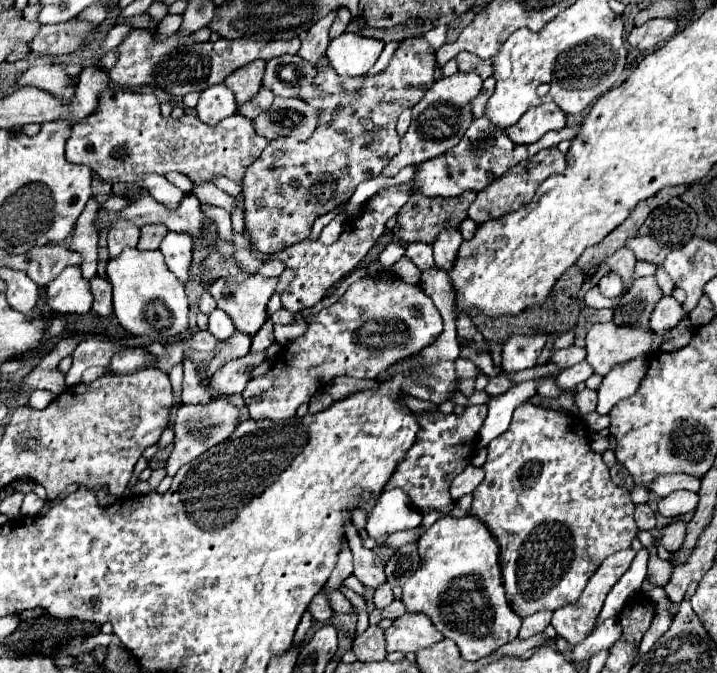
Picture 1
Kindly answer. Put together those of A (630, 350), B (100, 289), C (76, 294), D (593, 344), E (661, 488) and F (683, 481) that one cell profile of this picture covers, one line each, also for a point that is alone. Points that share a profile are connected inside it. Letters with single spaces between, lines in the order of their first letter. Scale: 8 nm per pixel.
A D
B
C
E F

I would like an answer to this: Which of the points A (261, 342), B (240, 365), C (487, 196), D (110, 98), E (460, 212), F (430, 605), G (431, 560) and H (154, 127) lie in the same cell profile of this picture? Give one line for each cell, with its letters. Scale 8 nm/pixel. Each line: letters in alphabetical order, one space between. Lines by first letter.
A
B
C
D H
E
F G

